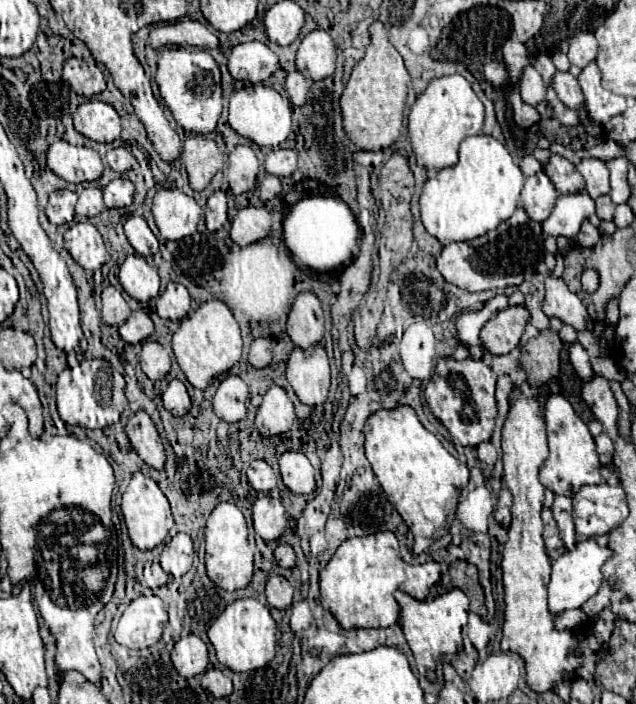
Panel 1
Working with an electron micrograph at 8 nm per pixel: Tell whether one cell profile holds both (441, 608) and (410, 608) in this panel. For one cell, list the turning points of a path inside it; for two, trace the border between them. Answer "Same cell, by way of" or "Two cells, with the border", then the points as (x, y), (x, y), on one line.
Same cell, by way of (431, 622), (410, 613)

